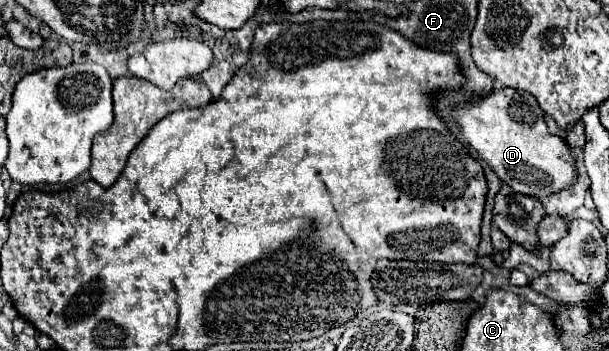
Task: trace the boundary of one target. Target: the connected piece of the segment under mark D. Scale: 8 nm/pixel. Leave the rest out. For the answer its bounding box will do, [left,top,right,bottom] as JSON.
[455,88,577,198]

